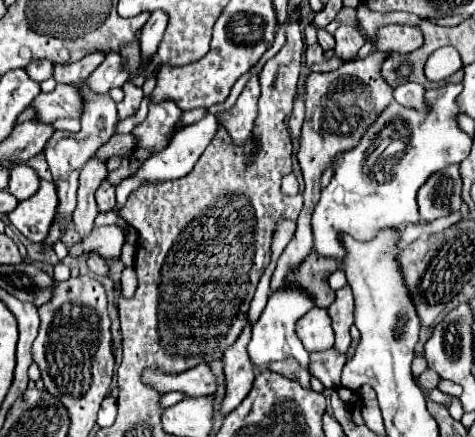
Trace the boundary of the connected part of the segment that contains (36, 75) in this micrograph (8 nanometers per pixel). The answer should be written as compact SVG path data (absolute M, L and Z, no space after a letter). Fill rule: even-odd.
M43 60L43 62L31 62L31 66L27 66L27 74L35 80L35 82L43 82L47 78L53 76L53 62Z

